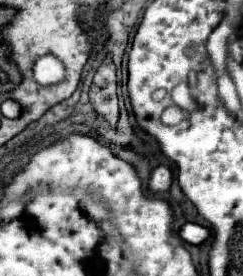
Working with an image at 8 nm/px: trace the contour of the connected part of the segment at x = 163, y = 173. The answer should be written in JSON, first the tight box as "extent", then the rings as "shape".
{"extent":[149,164,173,192],"shape":[[[161,164],[161,166],[157,166],[157,168],[153,170],[153,174],[151,174],[149,190],[151,190],[151,192],[165,192],[165,190],[169,190],[171,180],[173,180],[171,168],[165,166],[165,164]]]}

